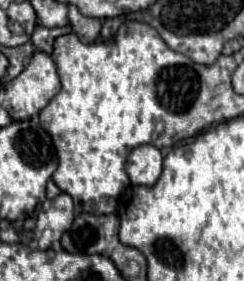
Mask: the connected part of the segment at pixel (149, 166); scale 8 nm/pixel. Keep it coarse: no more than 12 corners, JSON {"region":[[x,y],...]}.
{"region":[[138,146],[126,160],[132,184],[152,186],[162,174],[162,152]]}

